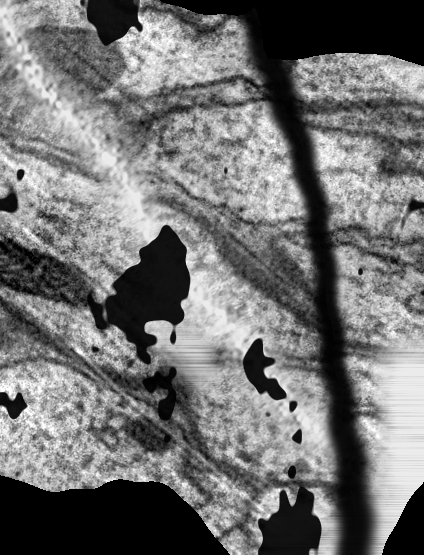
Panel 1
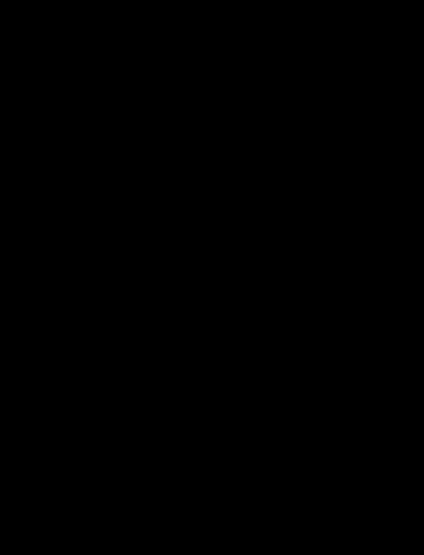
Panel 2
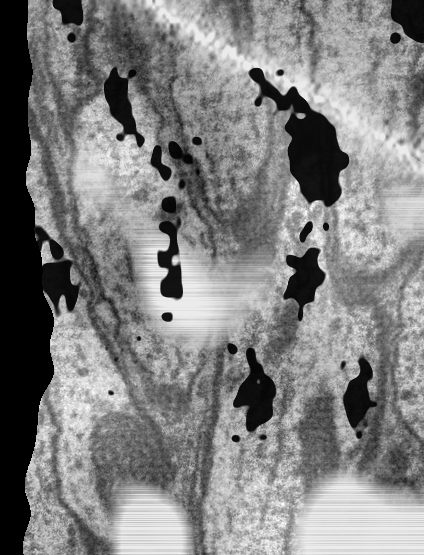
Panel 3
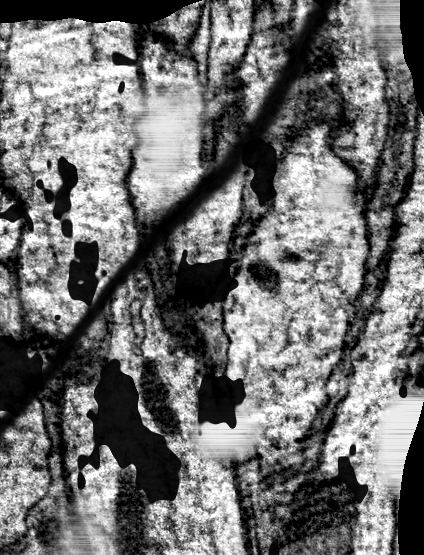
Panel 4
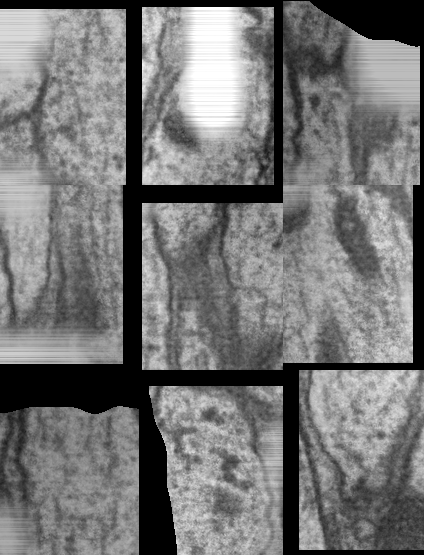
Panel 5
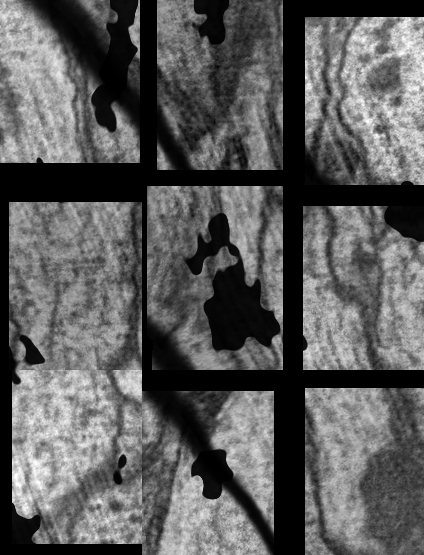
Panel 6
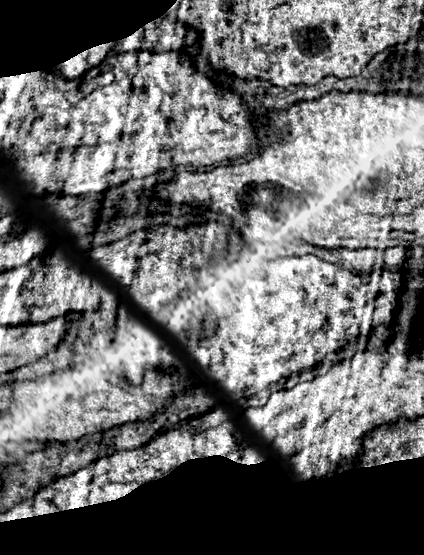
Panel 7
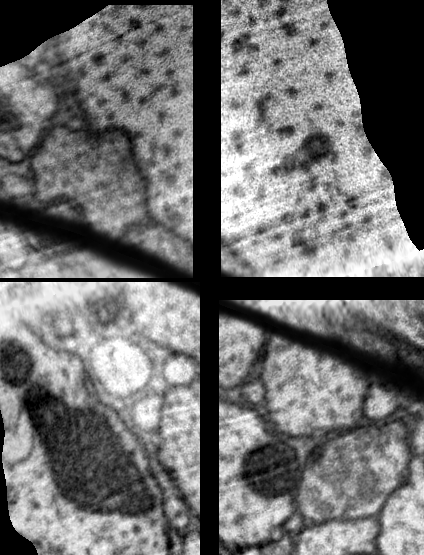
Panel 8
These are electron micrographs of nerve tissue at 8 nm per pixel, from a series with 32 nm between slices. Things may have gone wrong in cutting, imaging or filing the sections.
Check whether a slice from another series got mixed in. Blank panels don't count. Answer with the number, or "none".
8

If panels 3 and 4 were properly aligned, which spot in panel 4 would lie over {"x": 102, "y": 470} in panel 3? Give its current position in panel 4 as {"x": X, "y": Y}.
{"x": 348, "y": 536}

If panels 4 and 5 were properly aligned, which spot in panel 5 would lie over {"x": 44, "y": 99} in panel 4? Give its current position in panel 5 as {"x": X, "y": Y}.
{"x": 69, "y": 511}

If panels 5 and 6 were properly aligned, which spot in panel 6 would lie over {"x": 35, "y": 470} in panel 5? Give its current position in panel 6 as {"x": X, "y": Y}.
{"x": 123, "y": 208}

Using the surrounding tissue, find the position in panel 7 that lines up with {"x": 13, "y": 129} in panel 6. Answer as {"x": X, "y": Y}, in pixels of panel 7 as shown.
{"x": 318, "y": 445}

